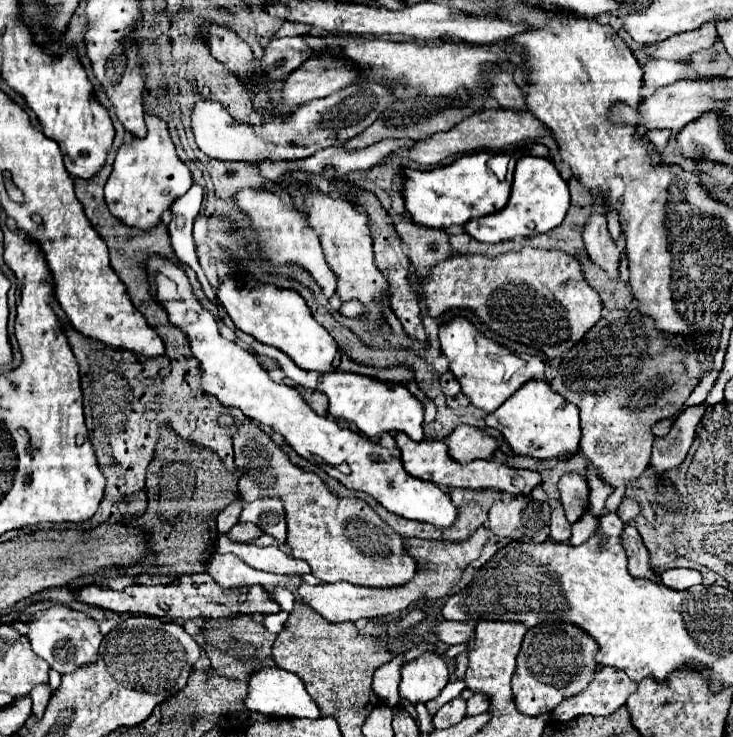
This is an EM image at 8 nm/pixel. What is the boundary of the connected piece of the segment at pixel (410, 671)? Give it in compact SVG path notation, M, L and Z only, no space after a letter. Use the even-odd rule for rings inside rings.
M422 653L418 659L404 663L400 669L400 701L416 705L438 697L438 693L448 685L448 675L450 671L446 667L446 661L438 653Z

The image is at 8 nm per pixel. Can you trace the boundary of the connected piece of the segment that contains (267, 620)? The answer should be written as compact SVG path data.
M278 611L278 613L272 613L272 615L264 615L262 625L264 625L270 633L278 635L278 633L284 629L286 619L288 619L288 613L286 613L286 611Z

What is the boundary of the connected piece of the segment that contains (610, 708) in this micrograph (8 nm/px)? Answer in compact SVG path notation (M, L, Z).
M598 665L594 681L582 693L566 699L554 709L560 721L570 721L580 715L604 717L614 713L626 703L626 699L636 691L636 683L616 667Z

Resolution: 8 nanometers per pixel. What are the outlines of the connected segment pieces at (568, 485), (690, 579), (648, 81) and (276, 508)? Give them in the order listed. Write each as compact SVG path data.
M566 473L560 477L558 483L560 501L566 511L566 519L570 523L578 521L588 511L588 483L580 473Z
M666 569L660 573L660 577L666 587L678 589L678 591L702 583L702 575L694 569Z
M648 61L644 63L644 87L646 89L658 89L664 85L672 85L674 81L686 79L686 77L698 77L698 73L692 67L686 67L678 61Z
M280 497L256 499L252 503L244 503L240 521L256 523L264 533L270 533L278 541L284 541L286 539L284 501Z

